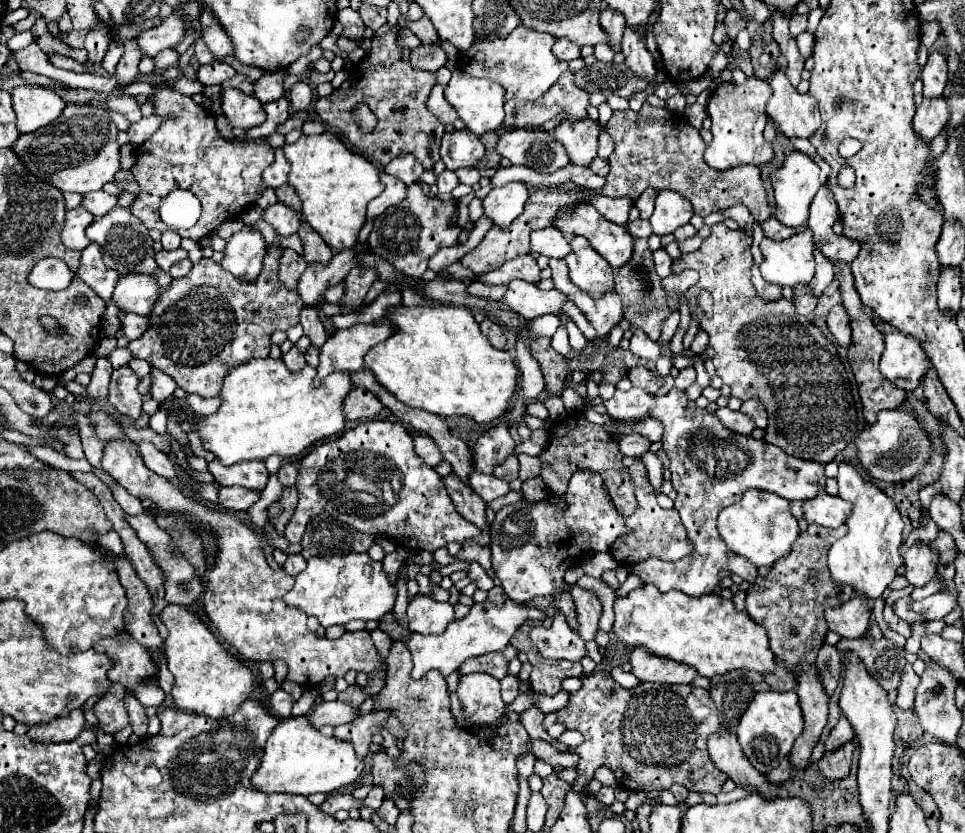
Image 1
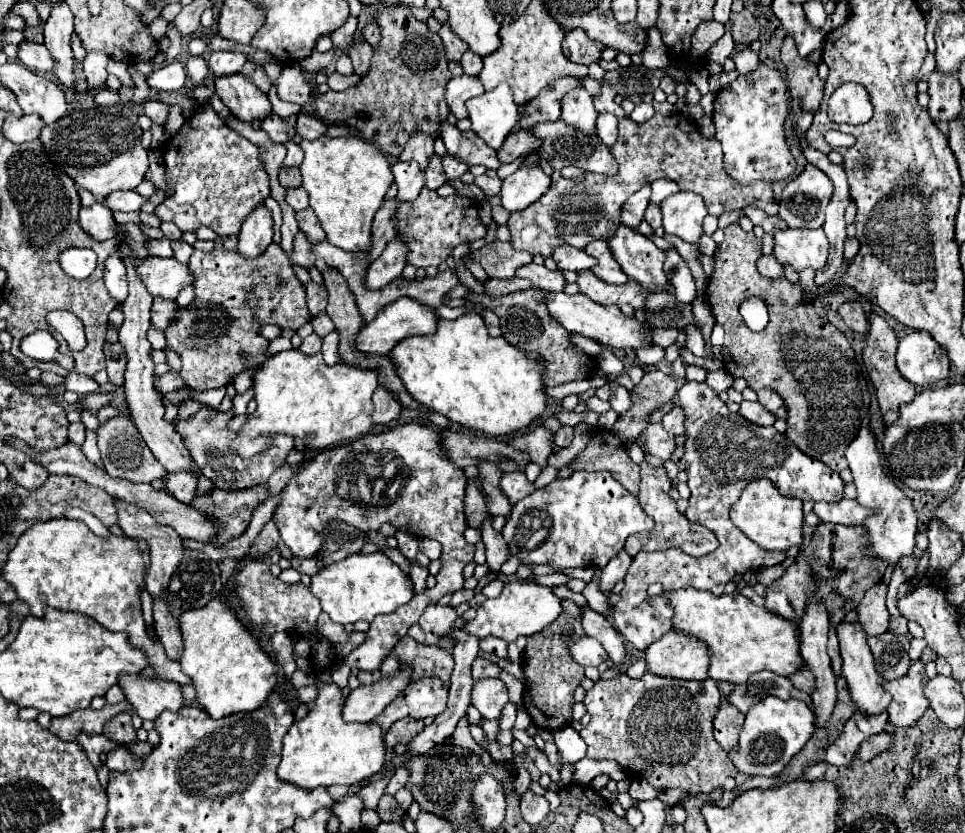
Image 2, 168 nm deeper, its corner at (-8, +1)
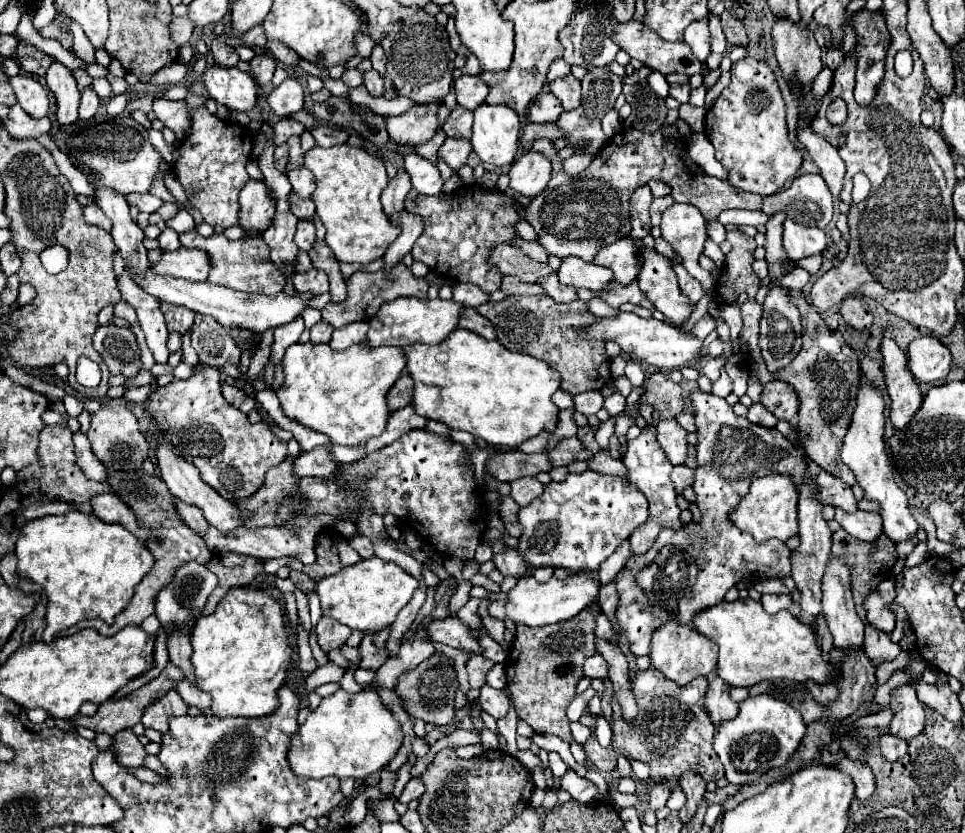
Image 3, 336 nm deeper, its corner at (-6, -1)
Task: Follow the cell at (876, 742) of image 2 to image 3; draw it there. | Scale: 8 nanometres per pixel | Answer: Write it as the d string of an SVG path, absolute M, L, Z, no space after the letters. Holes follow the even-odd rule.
M882 735L880 737L880 751L888 761L896 761L906 755L906 743L894 735Z

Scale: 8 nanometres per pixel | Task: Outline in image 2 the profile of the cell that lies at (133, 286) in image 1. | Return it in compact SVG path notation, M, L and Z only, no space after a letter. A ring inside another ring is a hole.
M148 257L138 267L138 277L152 297L174 299L178 291L194 281L188 265L182 265L174 257Z

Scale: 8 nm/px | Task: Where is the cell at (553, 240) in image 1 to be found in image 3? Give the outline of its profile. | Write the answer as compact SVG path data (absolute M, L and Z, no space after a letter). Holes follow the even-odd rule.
M566 257L566 259L562 259L562 265L558 269L558 279L564 285L584 287L584 289L598 293L598 291L606 291L610 287L610 283L614 281L614 275L608 267L600 267L594 263L586 263L582 259Z

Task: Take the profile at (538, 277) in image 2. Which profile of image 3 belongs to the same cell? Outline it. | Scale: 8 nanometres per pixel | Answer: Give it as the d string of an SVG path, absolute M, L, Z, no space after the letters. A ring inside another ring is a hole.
M548 275L546 279L542 279L540 285L542 285L542 287L546 289L546 293L548 293L554 301L558 301L558 303L572 303L572 301L578 299L576 289L562 285L556 275Z

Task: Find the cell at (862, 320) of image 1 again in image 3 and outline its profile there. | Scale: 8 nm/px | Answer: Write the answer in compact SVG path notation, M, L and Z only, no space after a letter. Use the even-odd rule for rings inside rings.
M884 339L880 349L884 355L886 385L892 399L890 421L896 429L902 429L920 409L924 395L920 385L914 381L914 375L908 371L908 359L904 351L892 339Z

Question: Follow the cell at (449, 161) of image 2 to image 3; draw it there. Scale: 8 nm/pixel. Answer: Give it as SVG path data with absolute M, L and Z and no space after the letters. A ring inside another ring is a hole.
M446 137L444 145L440 147L440 155L444 157L444 161L450 165L450 169L458 169L460 165L466 163L468 155L470 155L472 147L468 139L462 137Z

